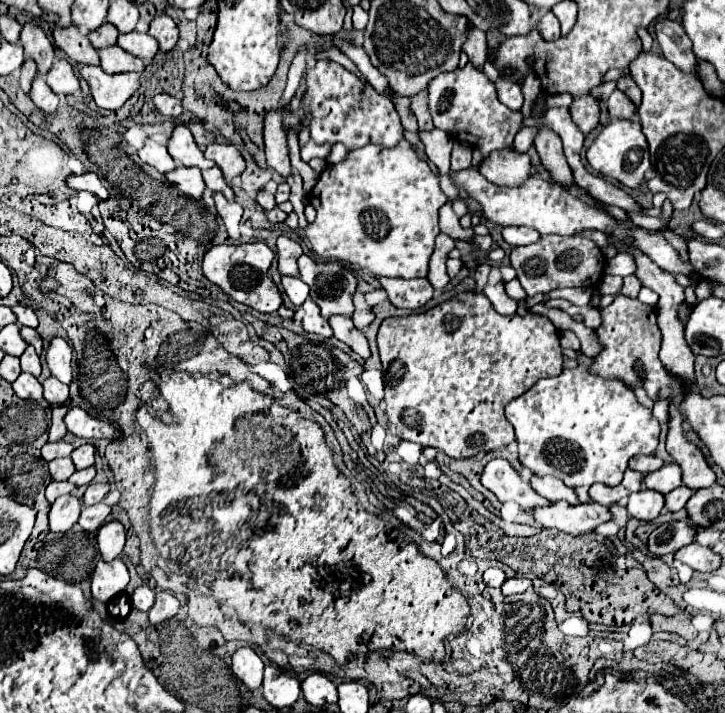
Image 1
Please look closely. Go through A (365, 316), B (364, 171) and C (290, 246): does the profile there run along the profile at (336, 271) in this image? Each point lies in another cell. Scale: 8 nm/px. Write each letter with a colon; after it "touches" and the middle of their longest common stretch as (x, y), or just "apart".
A: touches (353, 303)
B: touches (337, 260)
C: touches (297, 264)

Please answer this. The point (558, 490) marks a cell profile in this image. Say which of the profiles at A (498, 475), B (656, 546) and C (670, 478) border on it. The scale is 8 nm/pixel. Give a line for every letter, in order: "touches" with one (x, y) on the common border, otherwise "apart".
A: touches (539, 493)
B: apart
C: apart

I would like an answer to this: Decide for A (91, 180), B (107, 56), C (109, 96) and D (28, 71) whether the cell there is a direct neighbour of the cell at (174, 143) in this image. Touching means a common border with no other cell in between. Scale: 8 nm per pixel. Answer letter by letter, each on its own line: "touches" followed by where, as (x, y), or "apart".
A: apart
B: apart
C: apart
D: apart

